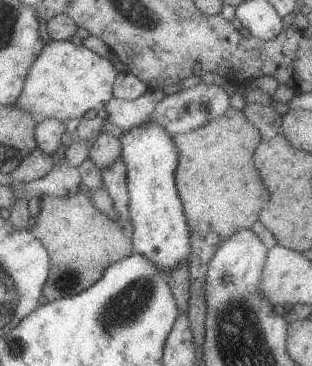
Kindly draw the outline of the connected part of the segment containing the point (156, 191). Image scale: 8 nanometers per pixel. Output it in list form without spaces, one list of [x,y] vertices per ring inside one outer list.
[[[155,118],[145,127],[125,130],[120,138],[123,144],[122,158],[127,164],[135,252],[149,257],[149,261],[153,261],[157,269],[163,272],[175,269],[177,265],[187,263],[189,253],[193,250],[183,202],[176,190],[179,150],[171,135]]]

